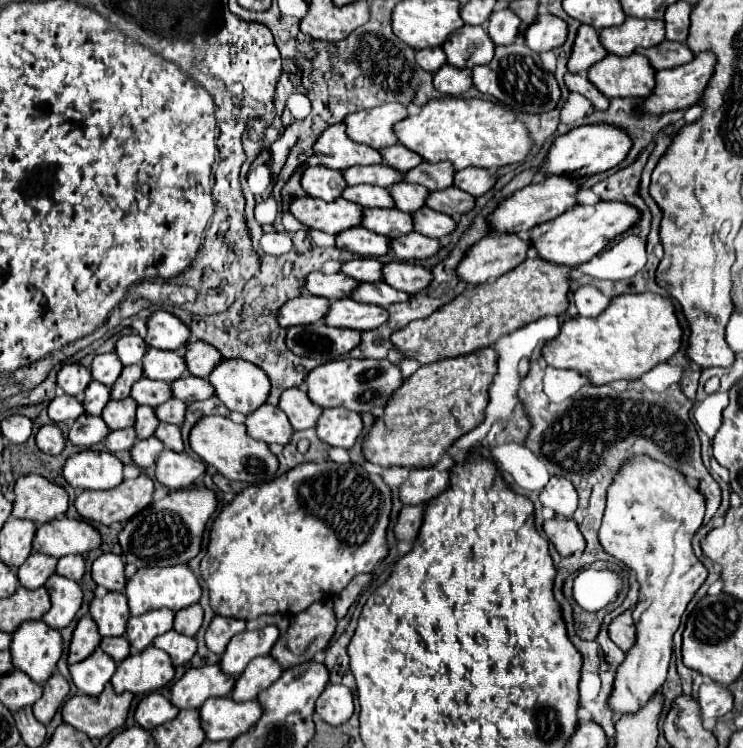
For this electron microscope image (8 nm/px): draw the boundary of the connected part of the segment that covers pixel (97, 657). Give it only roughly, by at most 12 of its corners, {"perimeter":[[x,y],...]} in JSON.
{"perimeter":[[96,649],[70,665],[84,695],[100,695],[116,671],[110,655]]}

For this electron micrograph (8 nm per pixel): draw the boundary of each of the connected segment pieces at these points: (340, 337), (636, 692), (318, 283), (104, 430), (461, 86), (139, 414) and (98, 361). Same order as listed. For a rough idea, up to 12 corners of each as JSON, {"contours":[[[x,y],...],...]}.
{"contours":[[[314,325],[286,329],[300,357],[334,361],[360,343],[360,331]],[[646,455],[606,491],[600,545],[632,569],[636,643],[608,707],[666,681],[672,635],[708,577],[704,497]],[[310,273],[304,291],[326,299],[348,297],[358,281],[344,273]],[[80,415],[68,431],[76,447],[92,447],[108,435],[100,417]],[[444,65],[434,87],[458,97],[472,87],[472,71]],[[148,405],[136,409],[136,437],[146,439],[154,433],[158,419]],[[116,353],[94,357],[92,377],[110,387],[122,371]]]}

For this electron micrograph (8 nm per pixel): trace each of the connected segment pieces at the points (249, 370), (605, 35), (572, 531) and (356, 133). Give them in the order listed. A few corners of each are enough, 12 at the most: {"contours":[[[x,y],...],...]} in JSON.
{"contours":[[[222,359],[208,375],[216,397],[244,415],[270,391],[266,373]],[[626,17],[602,29],[608,53],[632,55],[664,41],[660,19]],[[574,519],[544,521],[560,555],[584,551],[584,535]],[[384,103],[344,119],[346,135],[372,149],[398,143],[406,107]]]}

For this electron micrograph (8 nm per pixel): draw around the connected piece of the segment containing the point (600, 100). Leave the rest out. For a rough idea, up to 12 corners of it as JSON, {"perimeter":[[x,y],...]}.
{"perimeter":[[566,73],[568,91],[584,95],[598,111],[608,99],[582,73]]}

